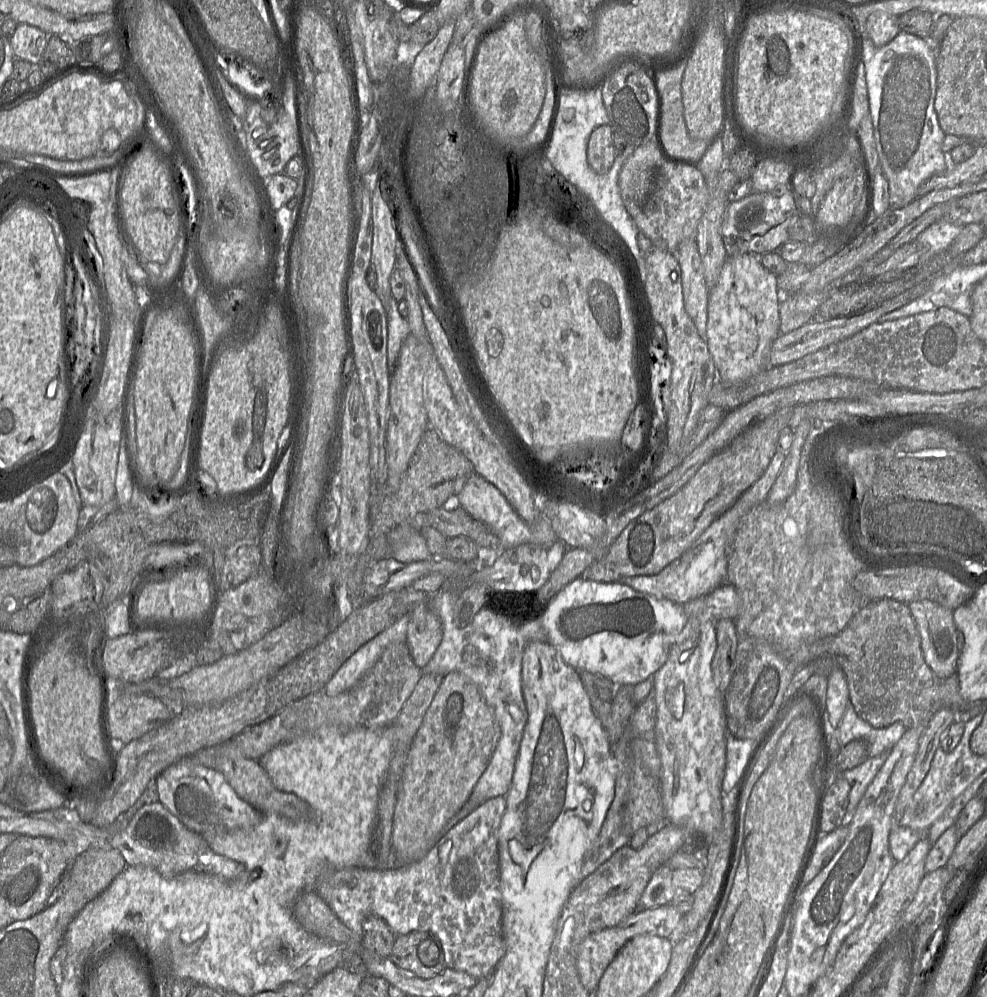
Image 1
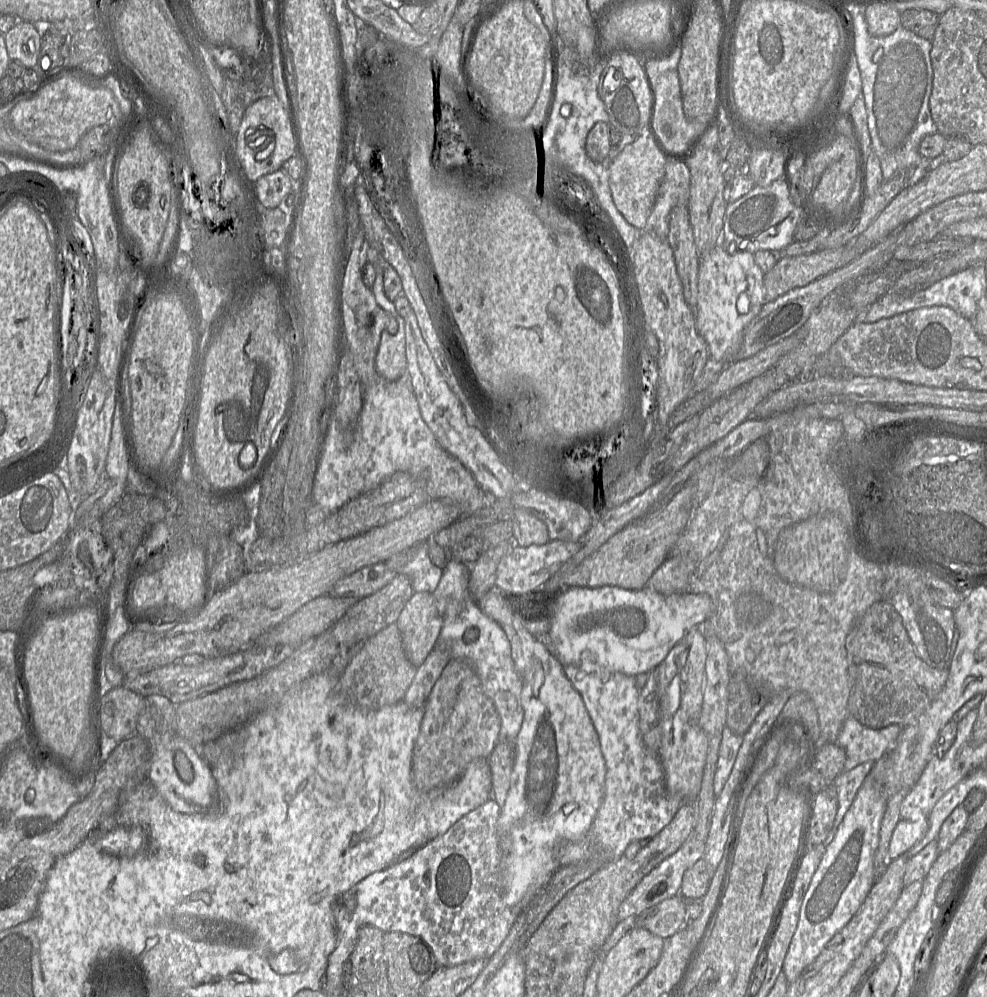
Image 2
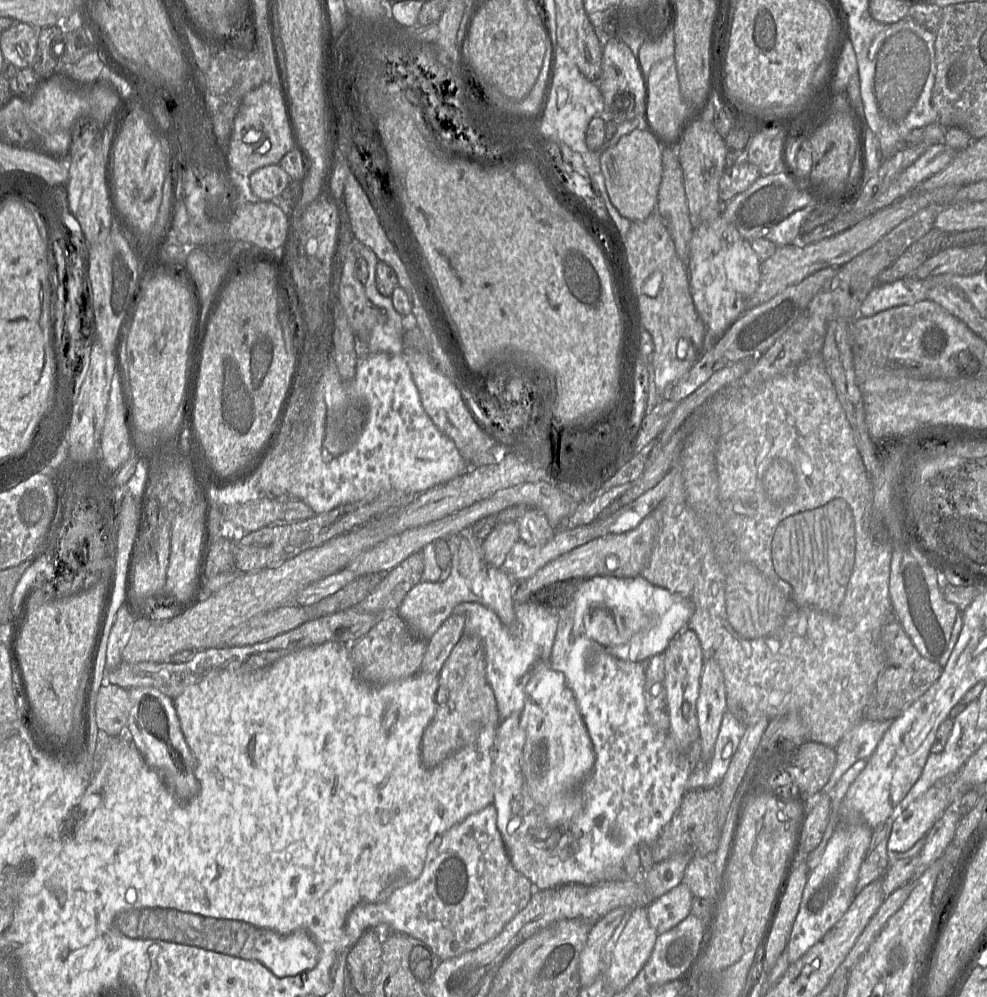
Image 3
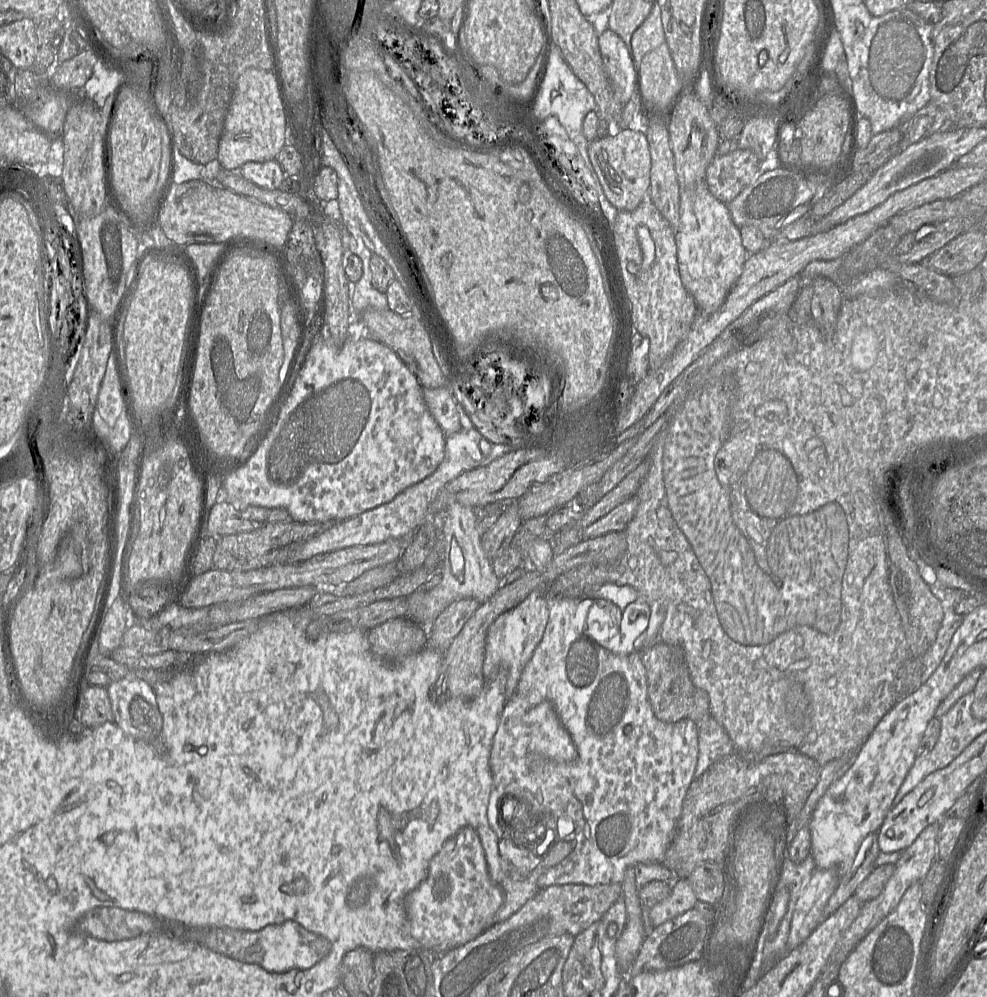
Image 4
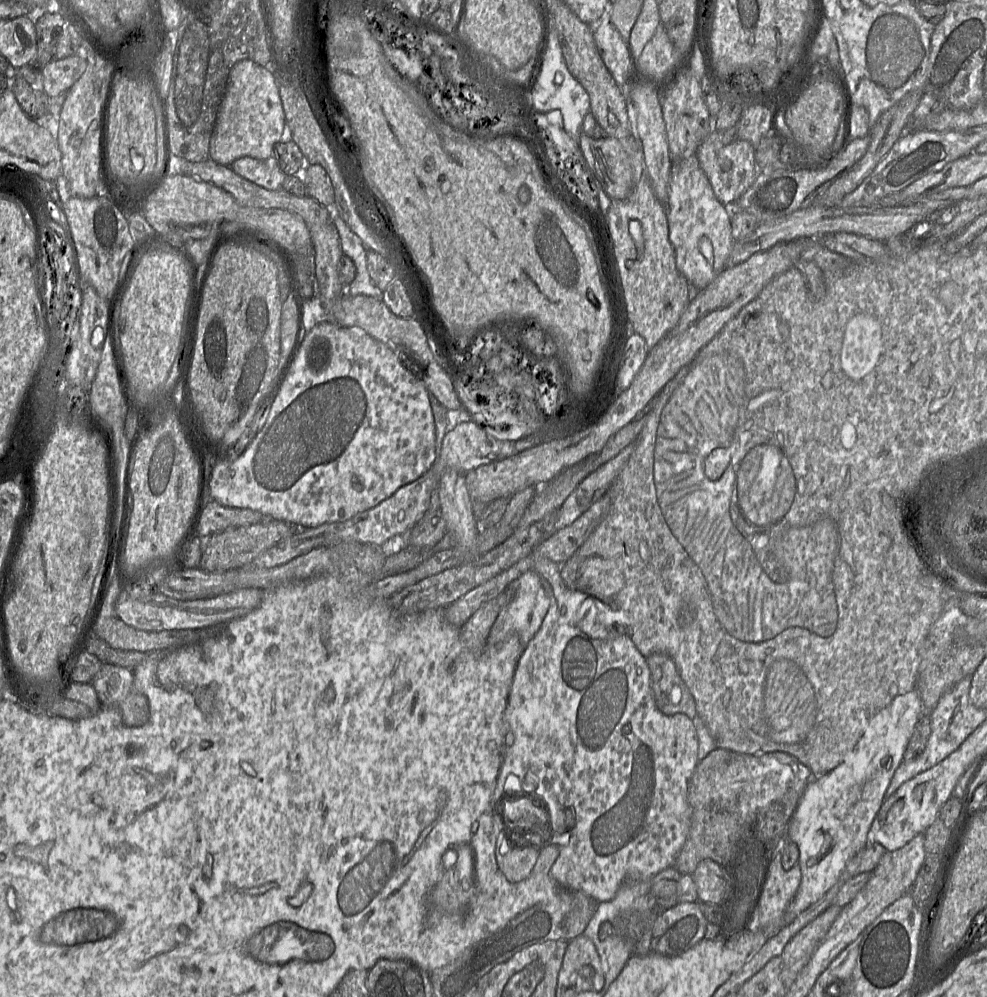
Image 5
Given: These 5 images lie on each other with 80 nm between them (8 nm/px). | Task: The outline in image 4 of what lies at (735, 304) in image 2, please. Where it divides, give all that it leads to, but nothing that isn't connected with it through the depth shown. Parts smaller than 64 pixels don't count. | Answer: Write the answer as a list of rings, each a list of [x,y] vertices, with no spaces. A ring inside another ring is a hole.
[[[707,184],[698,185],[695,190],[682,190],[680,225],[675,232],[675,241],[683,285],[700,311],[707,314],[716,312],[742,274],[749,254],[728,205],[714,196]]]

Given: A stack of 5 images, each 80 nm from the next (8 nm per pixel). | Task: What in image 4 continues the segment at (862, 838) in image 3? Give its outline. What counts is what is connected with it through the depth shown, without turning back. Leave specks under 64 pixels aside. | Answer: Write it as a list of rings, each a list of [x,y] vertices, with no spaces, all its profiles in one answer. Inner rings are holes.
[[[815,870],[795,904],[786,942],[788,951],[803,943],[826,918],[825,908],[838,882],[834,870]]]

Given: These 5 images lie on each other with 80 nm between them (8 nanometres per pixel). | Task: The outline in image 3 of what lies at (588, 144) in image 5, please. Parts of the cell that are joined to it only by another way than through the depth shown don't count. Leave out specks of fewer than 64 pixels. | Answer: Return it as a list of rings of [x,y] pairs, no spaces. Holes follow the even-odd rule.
[[[637,128],[624,135],[600,156],[600,167],[612,204],[630,221],[643,221],[657,205],[662,180],[662,144],[645,128]]]

